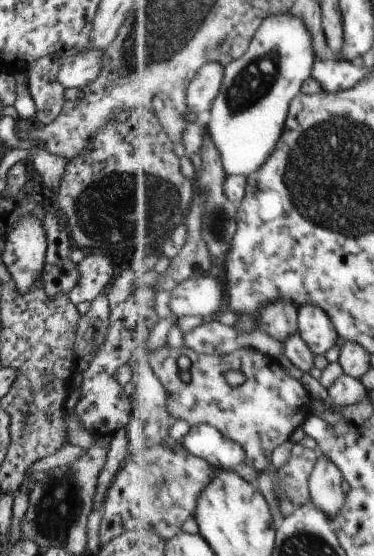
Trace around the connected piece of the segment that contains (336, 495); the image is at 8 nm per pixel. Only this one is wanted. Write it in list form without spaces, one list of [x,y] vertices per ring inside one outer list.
[[[326,454],[318,457],[310,480],[311,502],[333,521],[344,508],[347,493],[342,490],[343,472]]]

